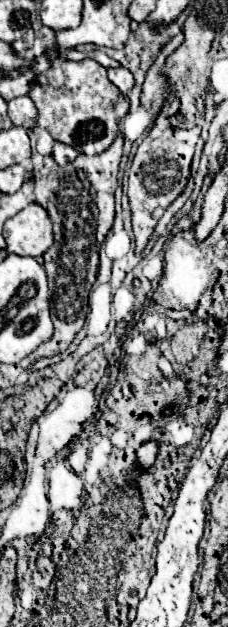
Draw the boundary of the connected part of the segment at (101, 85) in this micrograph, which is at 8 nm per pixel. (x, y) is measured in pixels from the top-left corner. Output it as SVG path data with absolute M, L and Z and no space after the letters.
M94 60L60 62L38 76L32 92L38 108L38 126L54 140L76 148L82 154L100 154L118 134L118 120L128 112L128 98L108 80L106 68Z

